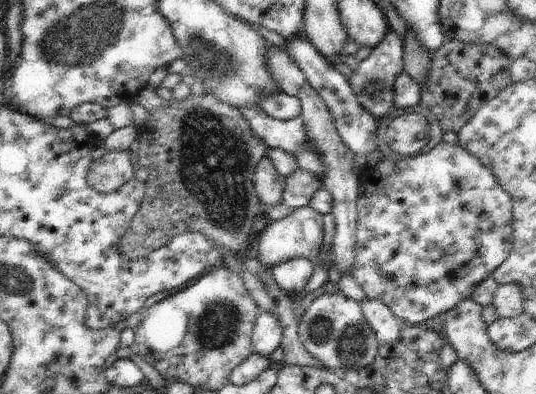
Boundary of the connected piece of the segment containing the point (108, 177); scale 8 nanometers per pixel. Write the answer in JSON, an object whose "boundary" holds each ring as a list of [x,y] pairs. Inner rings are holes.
{"boundary":[[[110,150],[102,158],[92,162],[90,168],[90,182],[92,188],[98,192],[116,192],[128,180],[134,178],[130,150]]]}

